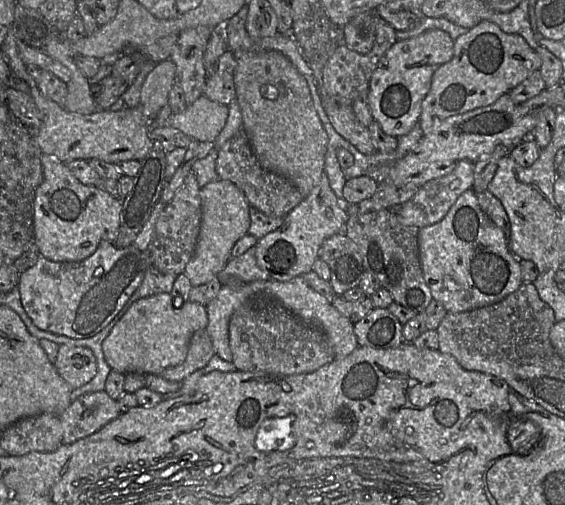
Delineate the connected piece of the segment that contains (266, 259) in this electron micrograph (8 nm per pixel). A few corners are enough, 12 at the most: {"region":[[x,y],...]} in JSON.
{"region":[[324,171],[258,239],[257,265],[288,281],[312,271],[349,219]]}

